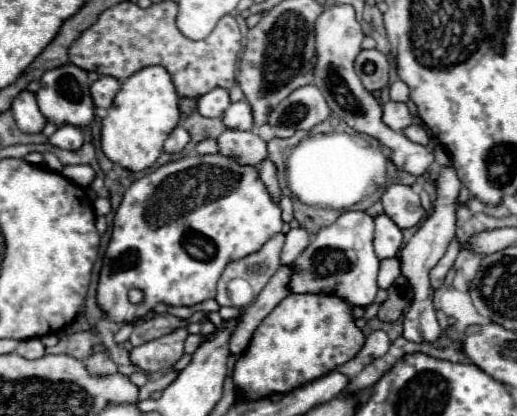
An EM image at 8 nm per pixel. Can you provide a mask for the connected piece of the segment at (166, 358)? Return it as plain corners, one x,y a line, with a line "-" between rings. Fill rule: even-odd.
179,329
159,339
153,339
149,343
143,343
139,347
133,347
133,351
129,353
129,359
137,369
145,373
165,371
173,367
173,363
183,355
185,335
189,335
187,329

